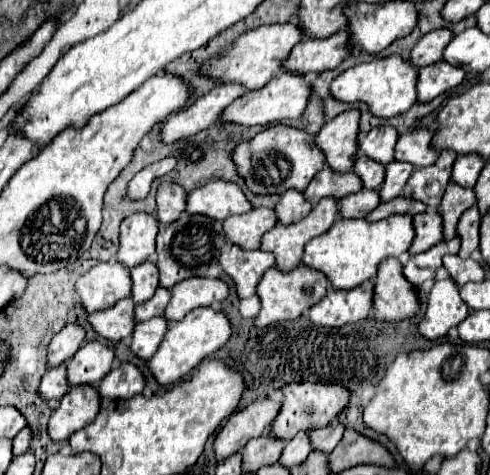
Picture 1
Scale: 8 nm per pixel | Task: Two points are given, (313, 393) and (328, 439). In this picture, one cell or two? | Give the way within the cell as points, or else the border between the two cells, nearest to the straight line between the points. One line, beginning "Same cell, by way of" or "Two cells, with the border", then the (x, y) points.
Two cells, with the border (308, 432), (311, 432), (312, 429), (327, 427), (328, 425), (334, 424), (337, 421)

